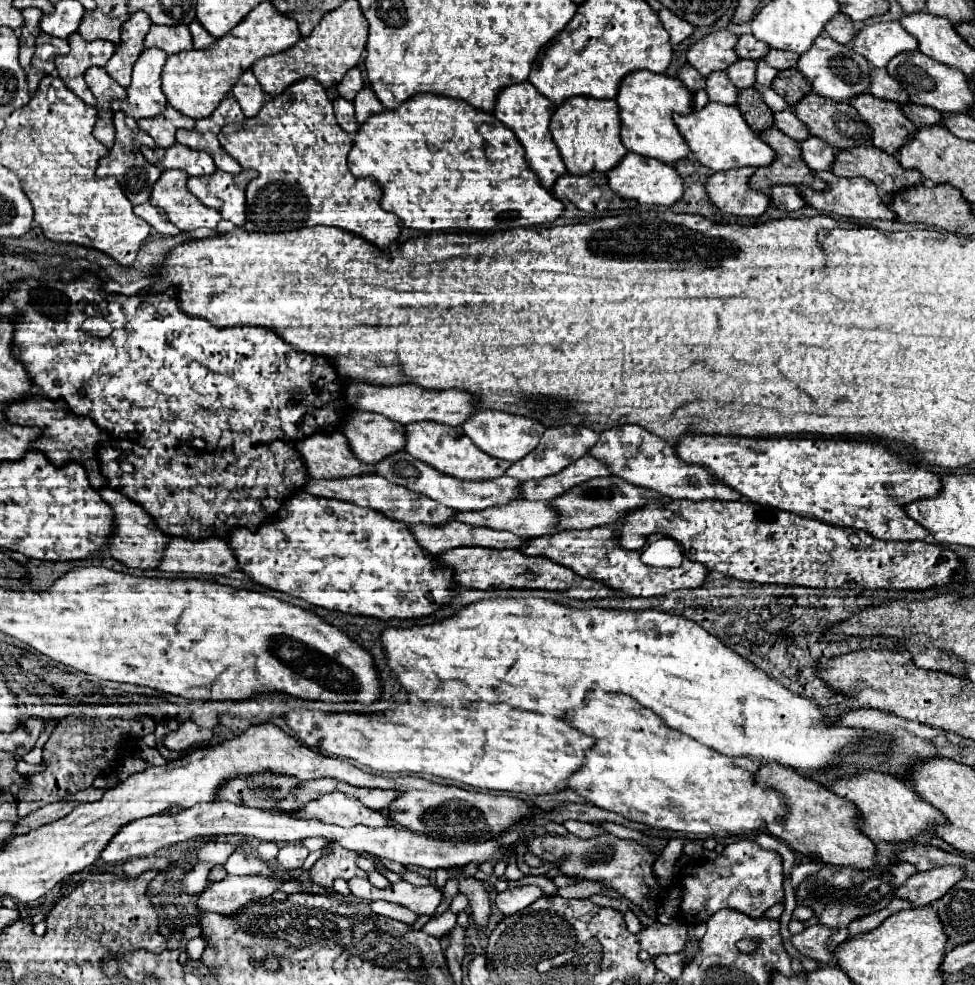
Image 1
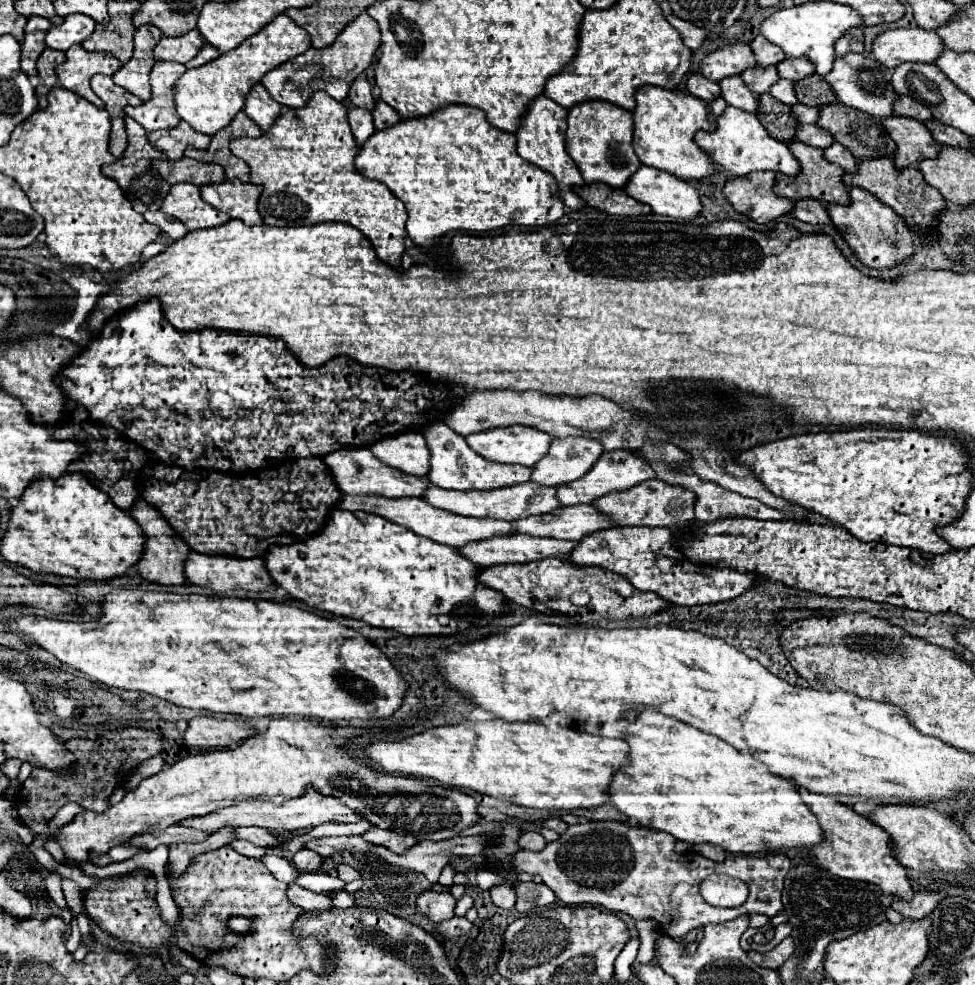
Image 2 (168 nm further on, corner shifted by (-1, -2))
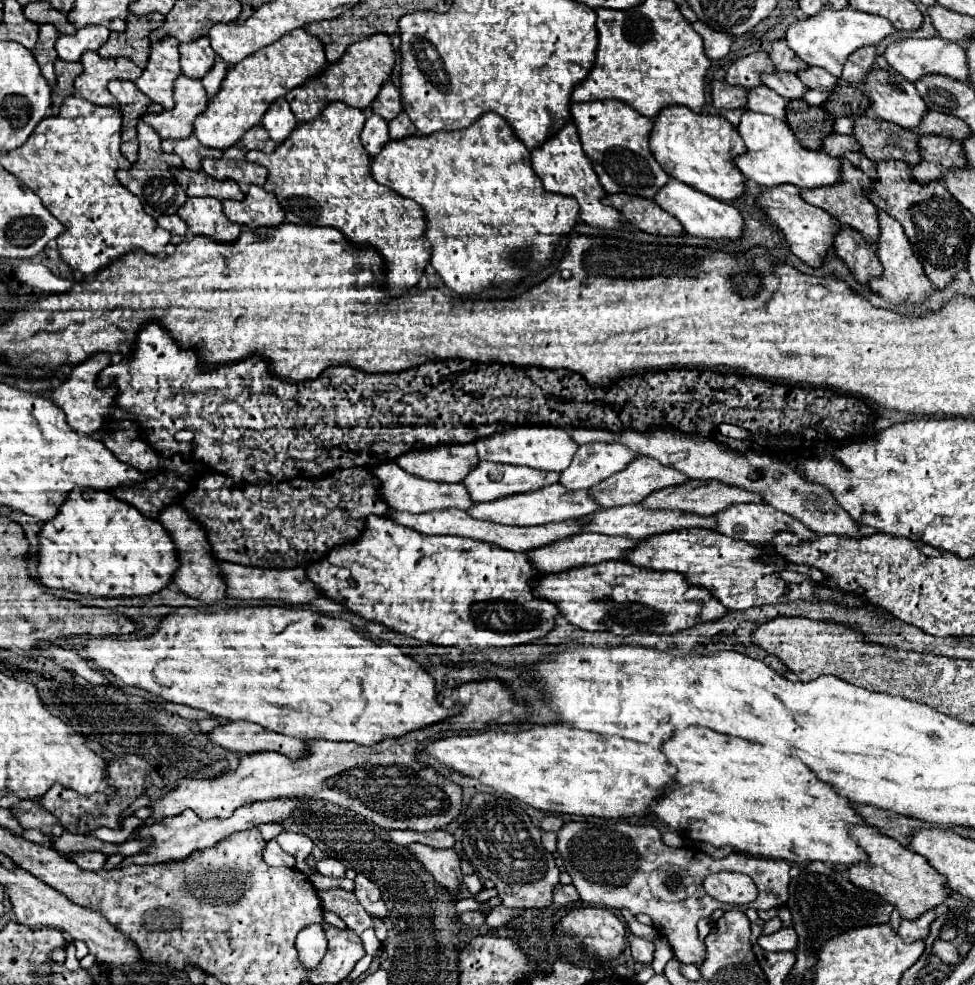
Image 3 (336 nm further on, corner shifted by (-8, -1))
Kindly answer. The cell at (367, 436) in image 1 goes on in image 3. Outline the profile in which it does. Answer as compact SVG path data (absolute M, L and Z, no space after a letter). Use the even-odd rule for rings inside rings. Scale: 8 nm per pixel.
M474 444L414 450L410 454L402 454L396 460L396 464L408 474L434 482L462 482L466 472L478 466L478 462L480 460Z

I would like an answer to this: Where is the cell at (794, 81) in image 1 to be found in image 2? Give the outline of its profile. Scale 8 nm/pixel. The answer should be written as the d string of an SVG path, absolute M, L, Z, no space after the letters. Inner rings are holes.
M817 73L797 81L795 83L795 95L797 95L799 103L809 105L809 107L821 107L821 105L827 105L827 103L837 103L833 91L825 83L825 79Z

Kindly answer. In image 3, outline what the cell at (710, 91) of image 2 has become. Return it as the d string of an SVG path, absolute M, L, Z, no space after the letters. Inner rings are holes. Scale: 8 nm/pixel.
M714 80L710 86L712 86L712 102L718 110L746 108L742 86L730 86L728 82L718 82L718 80Z

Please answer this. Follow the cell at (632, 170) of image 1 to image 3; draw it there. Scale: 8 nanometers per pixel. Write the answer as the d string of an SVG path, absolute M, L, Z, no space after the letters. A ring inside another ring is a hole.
M670 180L660 192L658 196L654 198L654 202L664 208L666 212L670 212L674 218L680 220L680 224L684 226L684 230L692 236L698 236L698 238L708 238L708 240L738 240L742 238L744 234L744 218L742 214L726 204L726 202L720 202L720 200L714 200L712 196L708 194L702 194L702 192L696 192L692 186L686 186L678 180Z

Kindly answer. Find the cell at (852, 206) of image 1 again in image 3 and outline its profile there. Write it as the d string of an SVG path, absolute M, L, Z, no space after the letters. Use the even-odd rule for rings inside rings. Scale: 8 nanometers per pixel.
M884 210L878 214L878 220L880 220L880 228L882 228L882 234L880 234L880 240L876 242L876 254L884 266L884 276L882 278L874 278L870 280L870 288L874 294L880 294L882 298L886 298L892 306L902 306L906 302L918 306L922 304L936 288L934 284L928 280L928 276L924 274L924 268L920 264L920 260L914 256L912 252L912 246L902 230L902 226L898 226L898 222L894 222L892 216L884 214Z

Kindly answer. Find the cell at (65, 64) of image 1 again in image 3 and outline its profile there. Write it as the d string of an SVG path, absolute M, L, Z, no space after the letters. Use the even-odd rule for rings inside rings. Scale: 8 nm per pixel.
M96 52L82 56L84 74L76 80L76 94L96 106L112 106L120 110L120 104L108 92L110 80L138 80L142 70L126 58L100 58Z

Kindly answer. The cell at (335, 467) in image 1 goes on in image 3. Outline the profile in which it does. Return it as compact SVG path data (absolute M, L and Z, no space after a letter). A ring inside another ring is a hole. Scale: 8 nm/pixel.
M384 462L376 468L372 468L372 474L380 480L380 490L382 498L386 498L386 504L394 510L404 510L410 514L424 514L424 512L434 512L434 510L446 510L446 508L460 508L468 510L474 506L474 500L470 498L468 490L464 484L446 484L446 482L430 482L422 480L418 476L406 474L402 468L398 468L394 462Z

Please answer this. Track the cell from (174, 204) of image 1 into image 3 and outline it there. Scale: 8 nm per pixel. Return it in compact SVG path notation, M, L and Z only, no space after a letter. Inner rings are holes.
M188 198L188 202L178 210L178 216L188 224L192 234L208 236L222 244L236 242L242 232L238 224L232 224L224 216L222 202L216 198Z

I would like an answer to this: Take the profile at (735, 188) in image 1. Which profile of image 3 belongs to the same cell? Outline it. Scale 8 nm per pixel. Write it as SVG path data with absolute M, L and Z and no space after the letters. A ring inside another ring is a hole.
M782 184L774 188L764 188L758 204L766 210L770 220L784 232L786 242L794 256L812 268L820 268L826 260L826 254L834 248L834 236L840 232L840 224L826 210L812 206L800 198L800 188L792 184Z

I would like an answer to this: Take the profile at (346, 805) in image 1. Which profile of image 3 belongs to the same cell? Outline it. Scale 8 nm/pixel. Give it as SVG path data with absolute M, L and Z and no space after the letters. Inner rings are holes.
M410 844L408 848L436 878L436 882L440 882L450 894L458 894L464 876L460 872L460 858L454 850L436 850L424 844Z

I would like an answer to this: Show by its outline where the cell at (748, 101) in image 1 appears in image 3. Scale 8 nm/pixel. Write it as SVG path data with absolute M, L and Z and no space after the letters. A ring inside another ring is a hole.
M790 100L786 108L786 122L794 132L796 140L808 150L820 150L822 142L834 130L834 118L818 106L808 106L804 100Z

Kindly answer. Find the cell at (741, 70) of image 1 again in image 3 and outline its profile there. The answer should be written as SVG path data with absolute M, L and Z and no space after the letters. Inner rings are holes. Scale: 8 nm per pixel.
M776 72L776 74L764 74L762 76L762 82L772 88L774 92L778 92L780 96L788 98L788 100L794 100L794 98L802 98L808 88L806 84L796 76L796 74L790 74L790 72Z

